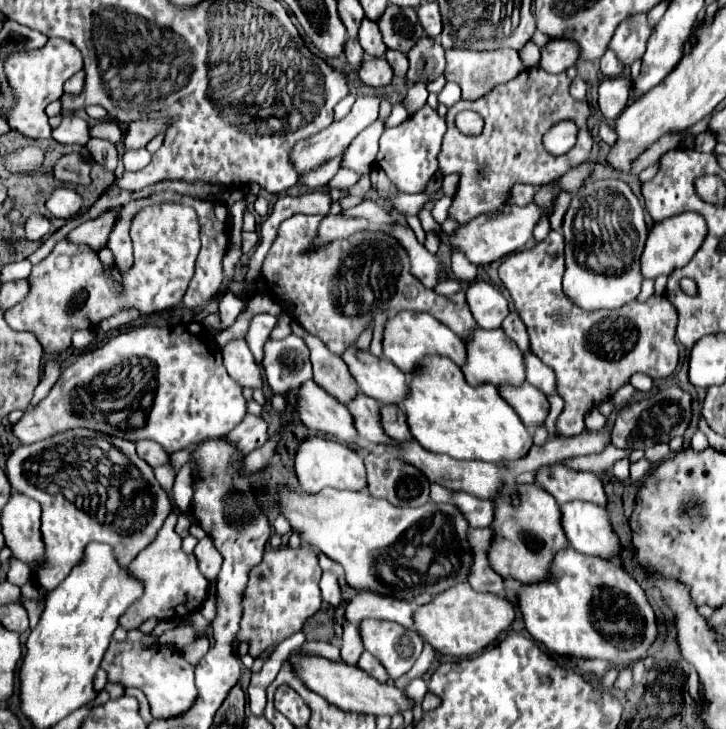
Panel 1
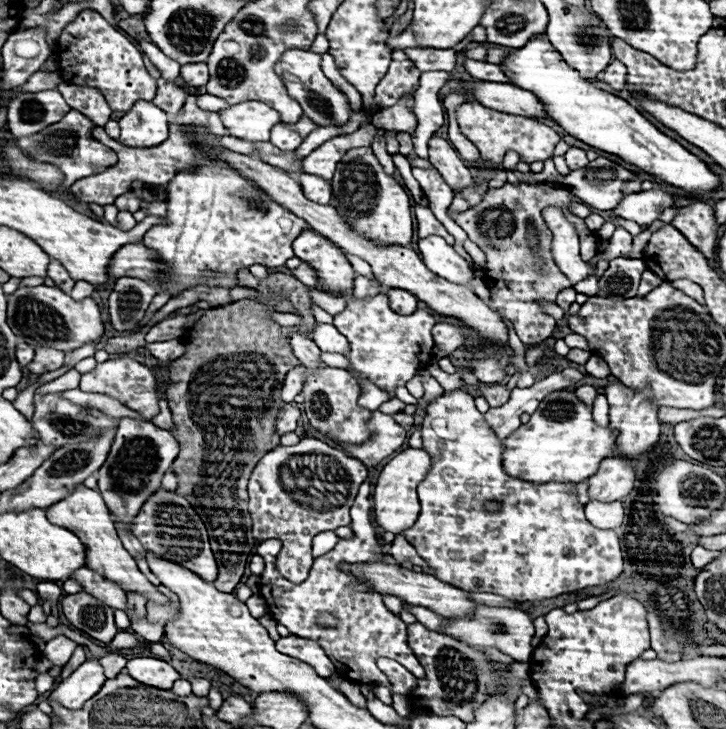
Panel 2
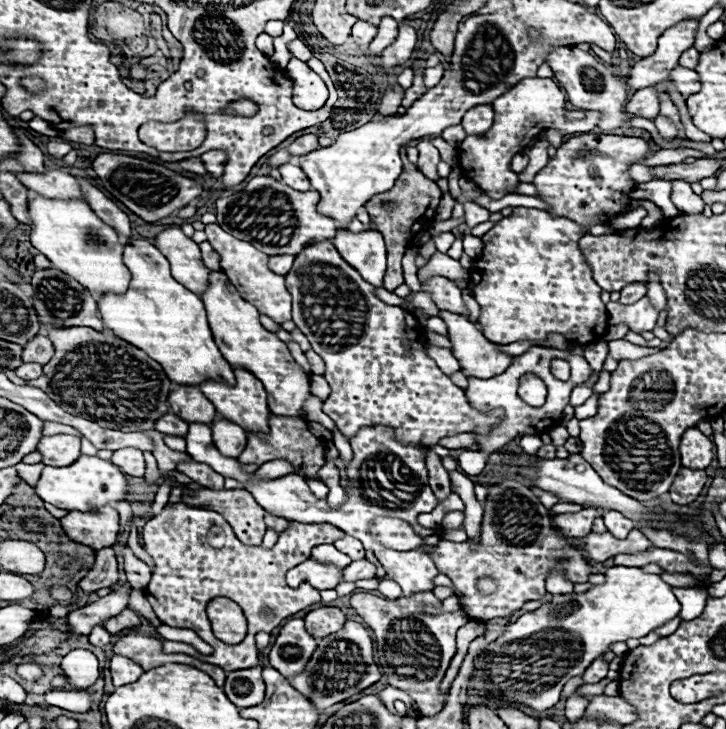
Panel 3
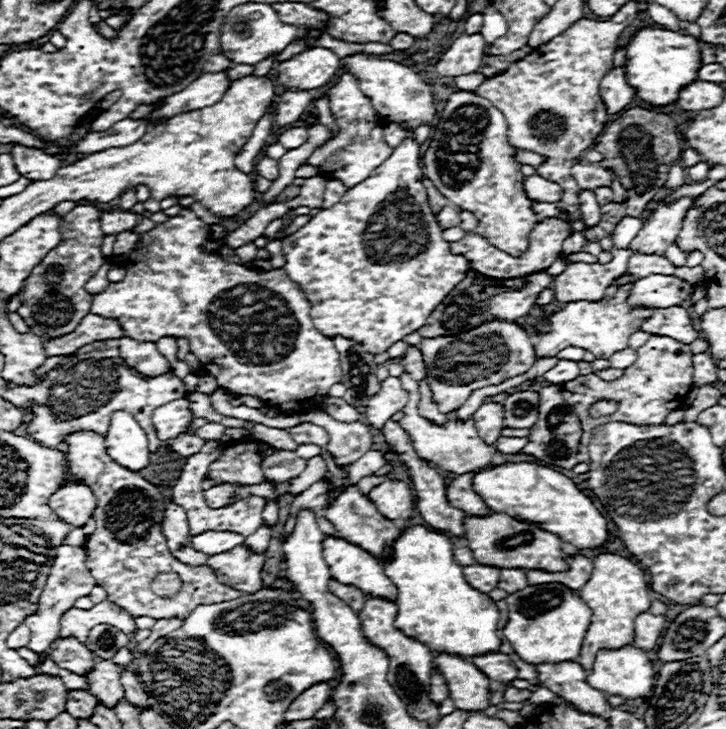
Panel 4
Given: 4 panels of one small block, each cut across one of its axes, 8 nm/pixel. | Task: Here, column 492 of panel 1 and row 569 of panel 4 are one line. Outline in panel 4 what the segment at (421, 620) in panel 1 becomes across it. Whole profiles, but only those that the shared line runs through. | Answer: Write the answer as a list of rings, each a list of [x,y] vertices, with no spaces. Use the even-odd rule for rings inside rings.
[[[598,554],[594,558],[592,578],[582,588],[580,598],[592,608],[594,618],[590,622],[590,630],[586,632],[576,662],[582,664],[586,672],[590,672],[598,650],[618,650],[634,642],[634,620],[638,614],[648,612],[652,598],[650,598],[650,588],[644,570],[618,554]]]

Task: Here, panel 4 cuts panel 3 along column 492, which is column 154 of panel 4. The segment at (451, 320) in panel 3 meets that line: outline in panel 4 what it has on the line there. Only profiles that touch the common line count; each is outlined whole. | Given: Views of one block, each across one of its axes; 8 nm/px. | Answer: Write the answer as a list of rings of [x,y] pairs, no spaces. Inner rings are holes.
[[[120,338],[120,356],[126,360],[128,366],[134,366],[134,370],[142,370],[142,374],[170,372],[170,362],[156,350],[154,342],[136,342],[130,338]]]

